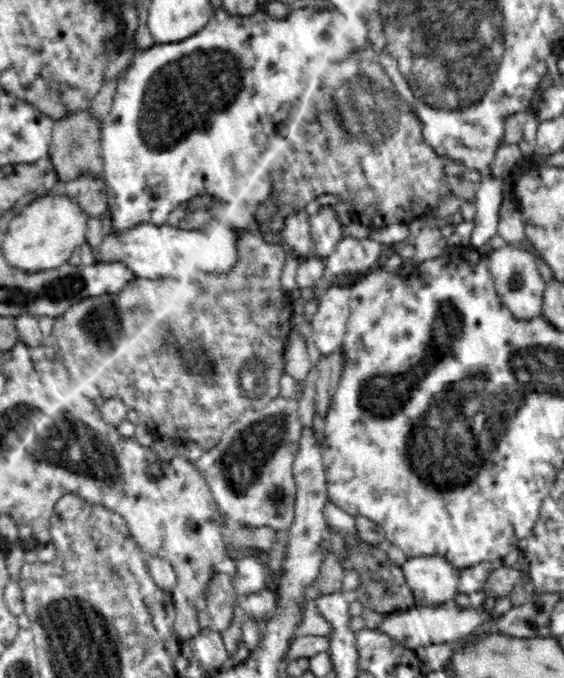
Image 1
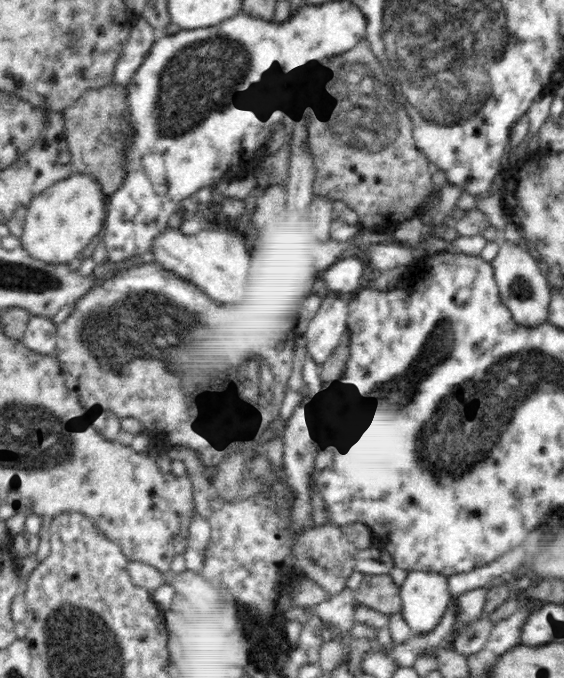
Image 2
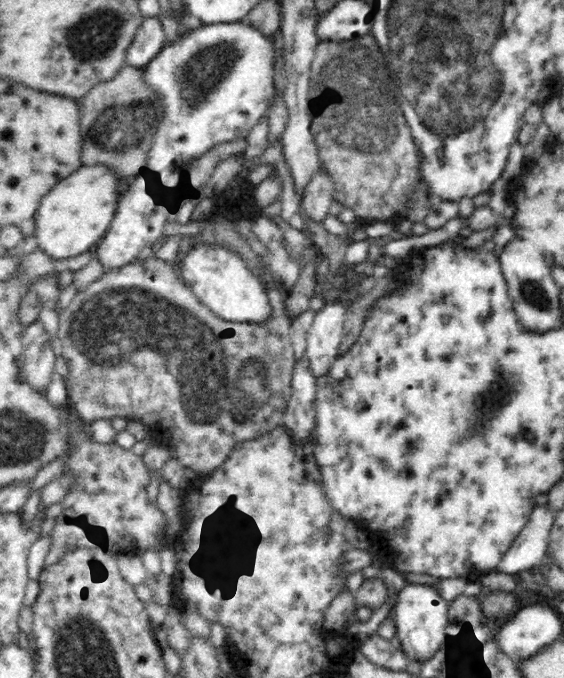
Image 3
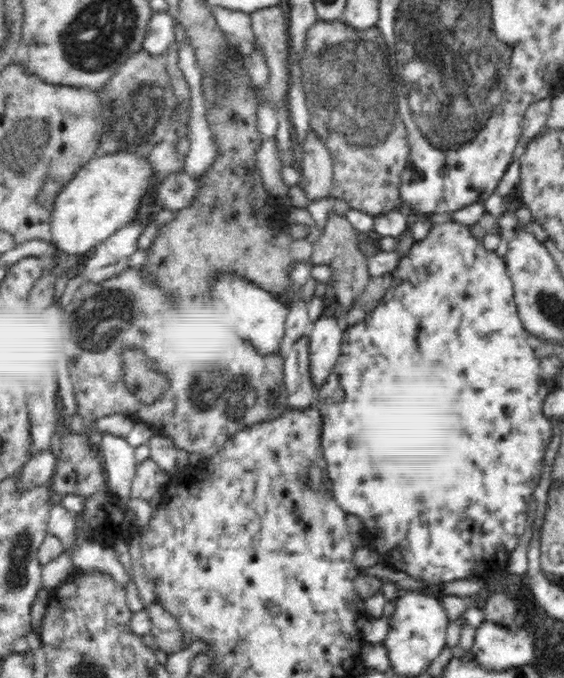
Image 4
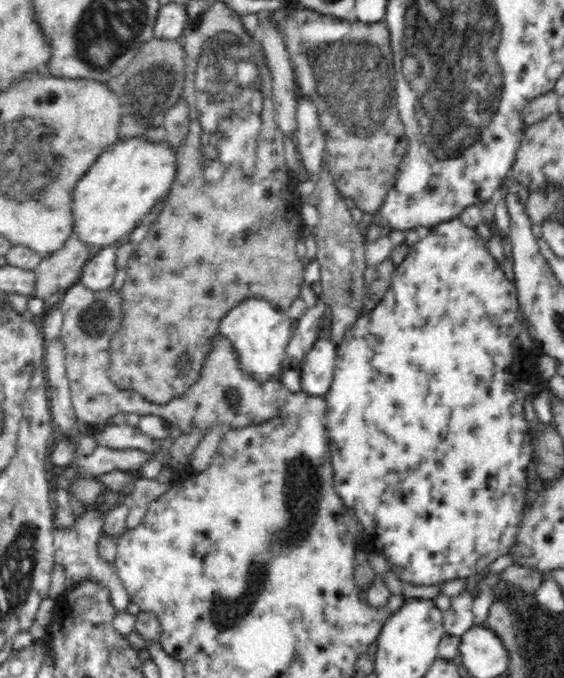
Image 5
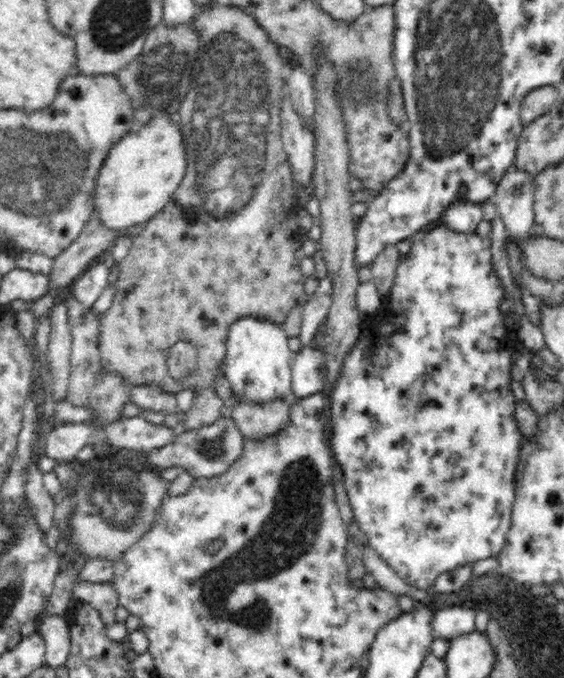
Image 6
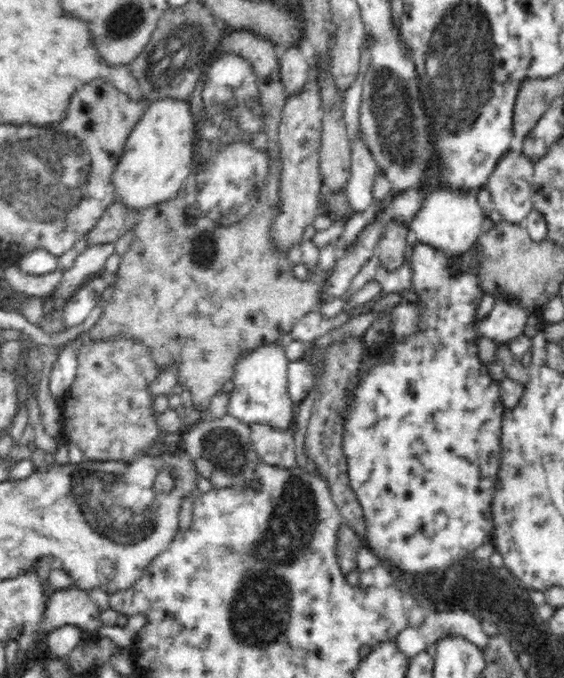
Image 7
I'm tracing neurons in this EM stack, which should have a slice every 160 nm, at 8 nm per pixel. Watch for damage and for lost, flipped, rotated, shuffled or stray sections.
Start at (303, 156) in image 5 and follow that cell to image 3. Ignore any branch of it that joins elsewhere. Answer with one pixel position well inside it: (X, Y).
(319, 197)

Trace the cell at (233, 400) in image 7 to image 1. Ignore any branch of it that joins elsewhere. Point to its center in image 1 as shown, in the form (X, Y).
(161, 252)

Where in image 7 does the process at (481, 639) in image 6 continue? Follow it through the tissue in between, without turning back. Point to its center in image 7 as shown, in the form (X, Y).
(457, 663)

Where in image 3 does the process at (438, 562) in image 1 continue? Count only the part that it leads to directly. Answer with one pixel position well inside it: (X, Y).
(421, 612)

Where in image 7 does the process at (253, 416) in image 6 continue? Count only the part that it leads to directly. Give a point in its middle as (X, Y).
(278, 448)

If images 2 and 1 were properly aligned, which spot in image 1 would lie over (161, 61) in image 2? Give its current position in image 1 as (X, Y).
(157, 66)

